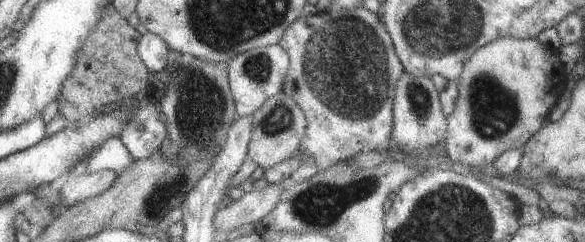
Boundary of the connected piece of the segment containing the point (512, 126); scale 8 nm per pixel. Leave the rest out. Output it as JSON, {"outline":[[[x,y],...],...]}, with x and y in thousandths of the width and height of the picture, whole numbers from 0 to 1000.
{"outline":[[[851,153],[807,211],[800,252],[793,252],[790,269],[786,310],[779,318],[783,393],[773,467],[762,483],[759,574],[769,674],[800,674],[810,698],[817,698],[817,682],[844,674],[872,607],[899,591],[909,558],[916,558],[926,533],[930,492],[937,492],[937,467],[944,459],[944,442],[950,442],[950,417],[968,384],[968,335],[971,310],[961,260],[954,252],[950,211],[944,211],[937,186],[916,161]]]}

